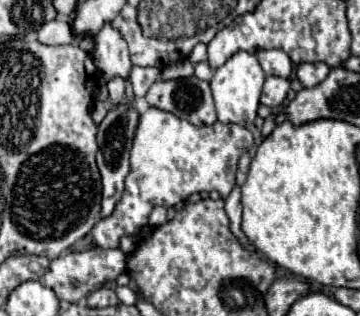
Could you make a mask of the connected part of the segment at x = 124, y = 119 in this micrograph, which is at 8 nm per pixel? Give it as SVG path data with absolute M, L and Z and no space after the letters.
M121 103L119 107L111 109L107 113L107 117L103 119L103 123L99 125L99 131L97 131L97 145L99 145L97 167L99 167L101 183L103 183L101 217L109 217L123 195L123 183L125 183L125 177L129 173L129 151L131 151L137 121L139 121L139 115L133 111L131 103Z

